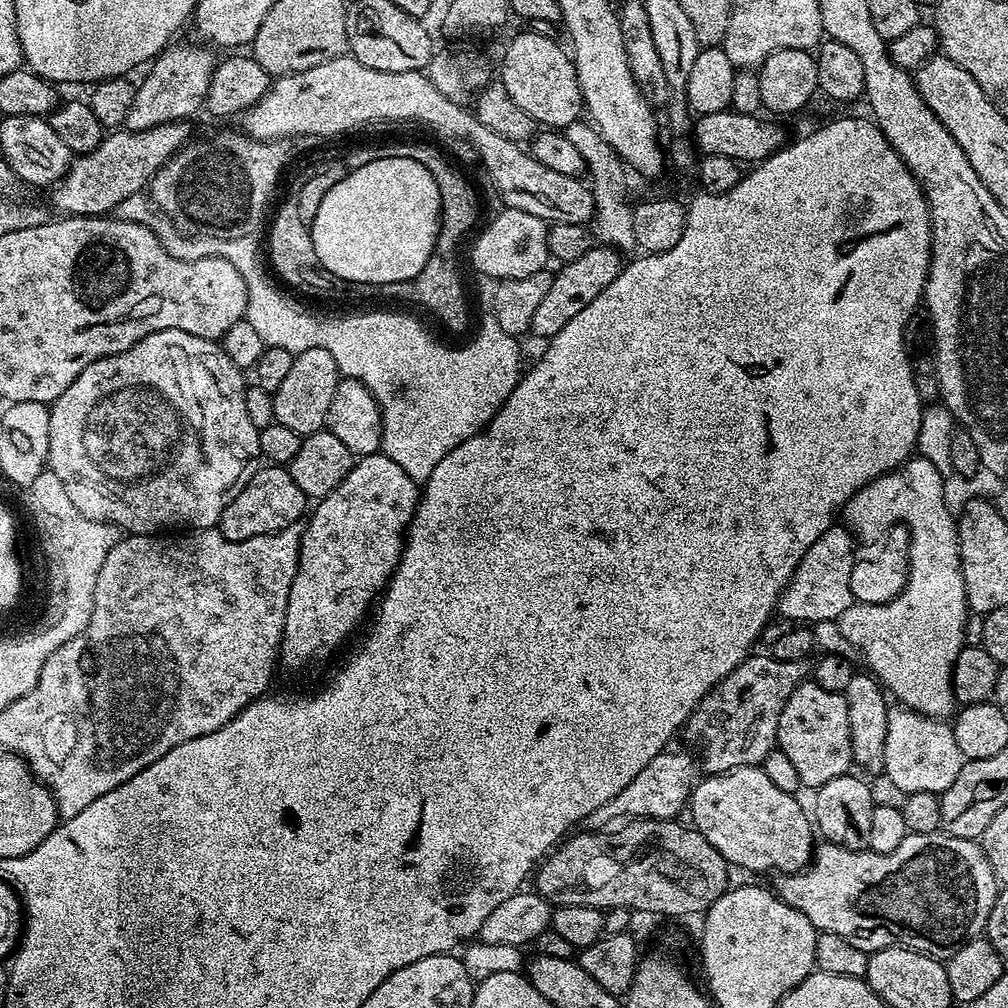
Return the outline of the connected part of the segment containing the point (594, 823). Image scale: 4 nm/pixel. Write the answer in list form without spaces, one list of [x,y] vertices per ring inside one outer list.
[[[665,750],[659,752],[632,779],[630,786],[626,786],[626,790],[622,790],[614,798],[610,798],[610,802],[598,806],[598,810],[591,812],[586,821],[587,827],[592,830],[607,829],[609,827],[607,824],[611,820],[618,819],[619,816],[624,816],[623,818],[635,818],[637,820],[677,819],[681,815],[679,812],[683,808],[685,811],[686,805],[689,803],[694,781],[697,779],[696,768],[698,772],[698,764],[697,761],[695,764],[686,753],[672,751]]]

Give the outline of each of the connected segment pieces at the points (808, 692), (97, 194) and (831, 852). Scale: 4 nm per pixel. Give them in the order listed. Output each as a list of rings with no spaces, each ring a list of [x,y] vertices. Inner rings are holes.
[[[815,682],[797,683],[778,722],[776,743],[779,751],[794,762],[798,778],[805,789],[821,788],[830,778],[845,775],[853,767],[852,747],[850,746],[850,720],[848,703],[838,692],[822,690]]]
[[[188,120],[159,124],[146,132],[116,130],[105,135],[104,141],[85,156],[76,156],[59,185],[51,189],[51,207],[69,216],[102,216],[111,213],[126,198],[144,192],[152,175],[167,160],[189,143],[192,132]]]
[[[943,831],[931,832],[930,834],[909,832],[906,838],[902,838],[902,843],[896,849],[890,850],[890,854],[878,854],[871,850],[855,852],[854,850],[846,850],[842,846],[827,842],[821,843],[821,845],[821,848],[819,845],[813,851],[807,868],[799,872],[786,872],[777,875],[775,877],[776,884],[774,883],[776,895],[784,899],[790,906],[794,906],[794,910],[806,914],[806,918],[810,918],[810,922],[815,926],[817,933],[829,932],[830,934],[838,934],[842,938],[846,938],[846,942],[850,942],[850,946],[858,946],[858,950],[869,954],[878,950],[886,950],[887,948],[901,947],[912,948],[915,952],[924,952],[928,956],[947,958],[952,953],[958,951],[967,940],[977,939],[988,927],[990,910],[996,901],[998,881],[994,870],[990,866],[990,862],[984,856],[983,847],[976,840],[954,838]]]

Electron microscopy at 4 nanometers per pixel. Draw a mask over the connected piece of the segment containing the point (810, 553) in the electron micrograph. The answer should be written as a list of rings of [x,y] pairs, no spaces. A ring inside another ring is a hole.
[[[841,526],[827,528],[812,543],[798,566],[792,572],[788,585],[776,602],[775,611],[784,620],[799,622],[804,626],[817,626],[823,620],[839,621],[842,613],[854,603],[850,592],[850,572],[854,559],[854,547],[849,543],[847,532]]]

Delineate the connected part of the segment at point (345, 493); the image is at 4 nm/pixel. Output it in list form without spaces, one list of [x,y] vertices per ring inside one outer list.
[[[361,456],[353,463],[350,474],[330,495],[323,497],[320,504],[307,517],[300,537],[300,557],[290,586],[284,633],[280,639],[278,660],[288,668],[300,668],[311,660],[324,660],[331,652],[336,652],[340,644],[348,640],[348,635],[359,626],[368,612],[368,607],[387,589],[388,581],[400,557],[404,555],[406,533],[416,514],[418,484],[388,456]]]

